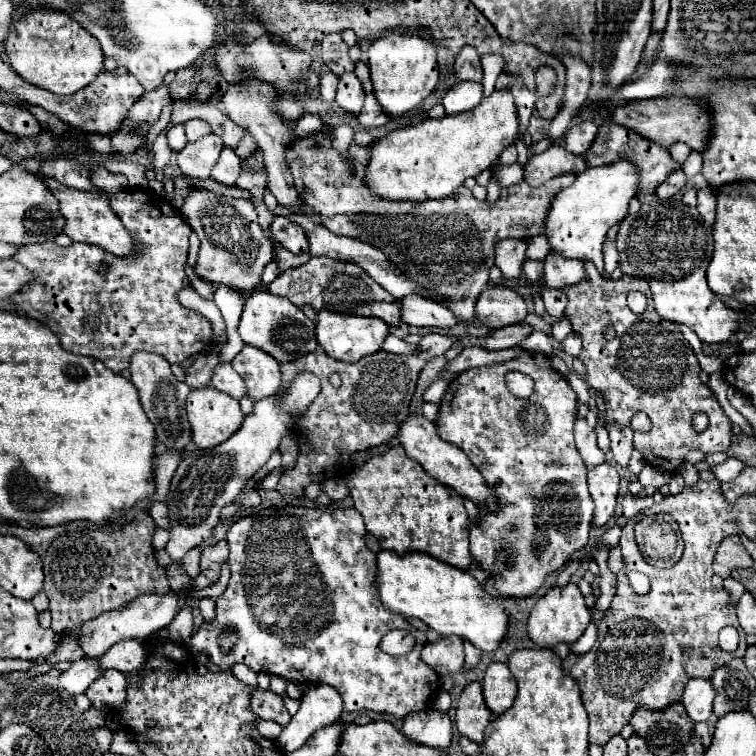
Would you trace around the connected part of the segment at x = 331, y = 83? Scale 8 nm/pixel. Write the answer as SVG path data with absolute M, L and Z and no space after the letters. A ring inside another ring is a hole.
M326 72L320 76L320 96L328 102L334 100L336 94L336 84L338 84L338 76L334 72Z

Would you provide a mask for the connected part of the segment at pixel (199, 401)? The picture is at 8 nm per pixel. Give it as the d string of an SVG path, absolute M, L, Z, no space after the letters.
M212 386L192 390L186 398L186 412L188 412L190 428L192 428L192 442L198 448L212 448L212 446L222 444L226 438L230 438L238 430L244 418L244 412L240 410L238 400Z

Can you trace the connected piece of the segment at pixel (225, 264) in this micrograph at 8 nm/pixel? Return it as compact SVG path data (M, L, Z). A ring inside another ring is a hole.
M194 188L186 196L180 214L202 242L196 264L196 274L200 278L238 286L242 292L258 286L258 274L262 274L262 266L274 258L274 248L260 228L258 216L252 216L254 212L250 200L226 198L204 188Z

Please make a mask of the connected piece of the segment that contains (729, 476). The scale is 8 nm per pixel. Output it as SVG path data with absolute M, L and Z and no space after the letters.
M728 458L724 464L712 468L712 472L716 474L716 478L718 478L720 482L736 480L742 470L744 470L744 462L738 462L738 458Z

